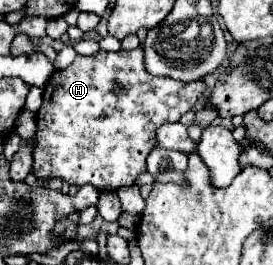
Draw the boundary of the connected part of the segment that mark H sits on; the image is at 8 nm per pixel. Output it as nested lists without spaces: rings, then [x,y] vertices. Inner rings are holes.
[[[137,47],[133,51],[115,51],[115,53],[107,53],[107,51],[99,51],[97,55],[91,55],[91,57],[77,57],[67,69],[63,71],[55,71],[53,77],[49,79],[49,83],[45,85],[43,89],[43,105],[37,113],[37,147],[33,151],[33,171],[39,179],[49,179],[49,177],[59,177],[63,181],[67,181],[69,185],[85,185],[85,183],[91,183],[95,185],[99,191],[117,191],[121,187],[129,187],[135,183],[135,179],[147,171],[147,155],[157,147],[157,139],[155,139],[155,131],[157,127],[161,127],[163,123],[173,123],[173,121],[179,121],[181,115],[185,115],[187,111],[193,109],[193,105],[197,103],[197,99],[207,91],[207,85],[205,81],[191,81],[191,83],[183,83],[183,81],[177,81],[177,79],[171,79],[171,77],[155,77],[151,75],[147,69],[145,69],[145,53],[143,53],[143,47]],[[119,81],[123,85],[123,93],[115,95],[113,93],[113,83]]]

